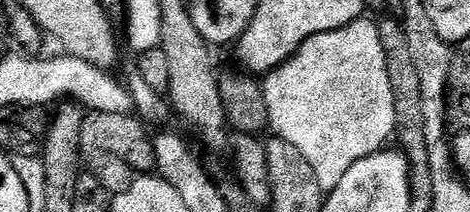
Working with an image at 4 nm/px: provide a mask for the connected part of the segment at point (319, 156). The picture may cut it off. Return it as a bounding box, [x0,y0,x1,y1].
[263,16,396,192]

